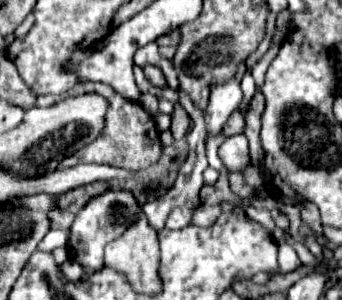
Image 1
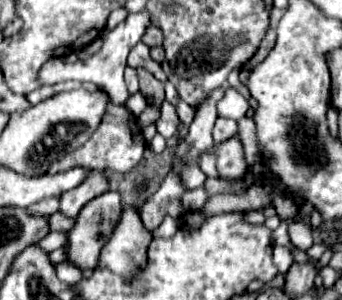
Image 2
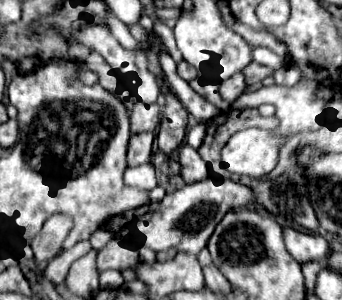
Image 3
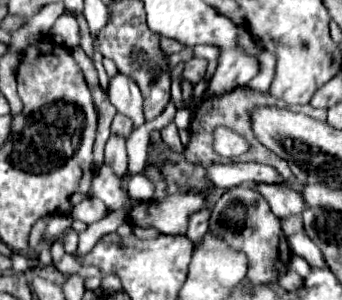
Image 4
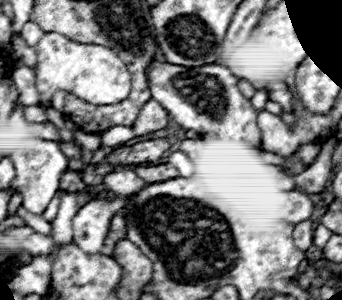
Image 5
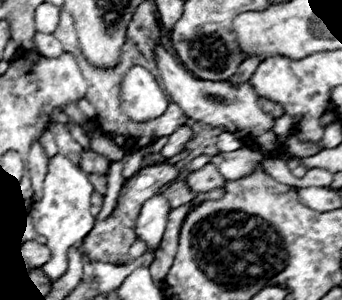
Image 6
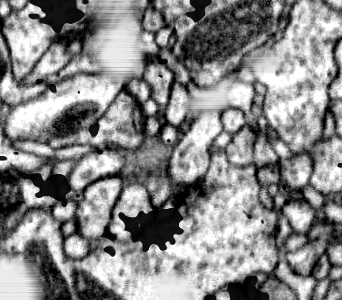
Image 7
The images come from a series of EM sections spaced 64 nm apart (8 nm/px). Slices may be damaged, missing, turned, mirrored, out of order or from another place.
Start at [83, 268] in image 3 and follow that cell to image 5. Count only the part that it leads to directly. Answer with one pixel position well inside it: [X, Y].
[307, 154]

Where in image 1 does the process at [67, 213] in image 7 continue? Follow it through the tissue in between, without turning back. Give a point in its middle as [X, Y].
[55, 238]

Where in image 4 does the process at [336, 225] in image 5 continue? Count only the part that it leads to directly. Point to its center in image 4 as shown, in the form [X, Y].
[16, 285]

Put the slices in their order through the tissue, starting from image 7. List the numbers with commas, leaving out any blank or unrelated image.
7, 2, 1, 4, 6, 3, 5

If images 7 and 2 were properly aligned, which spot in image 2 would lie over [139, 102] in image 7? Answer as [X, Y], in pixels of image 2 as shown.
[132, 116]

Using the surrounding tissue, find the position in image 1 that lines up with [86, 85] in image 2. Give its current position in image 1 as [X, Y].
[97, 84]

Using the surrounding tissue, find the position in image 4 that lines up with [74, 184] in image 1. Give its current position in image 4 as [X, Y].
[273, 181]

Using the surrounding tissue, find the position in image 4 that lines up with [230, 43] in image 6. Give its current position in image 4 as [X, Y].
[228, 247]

